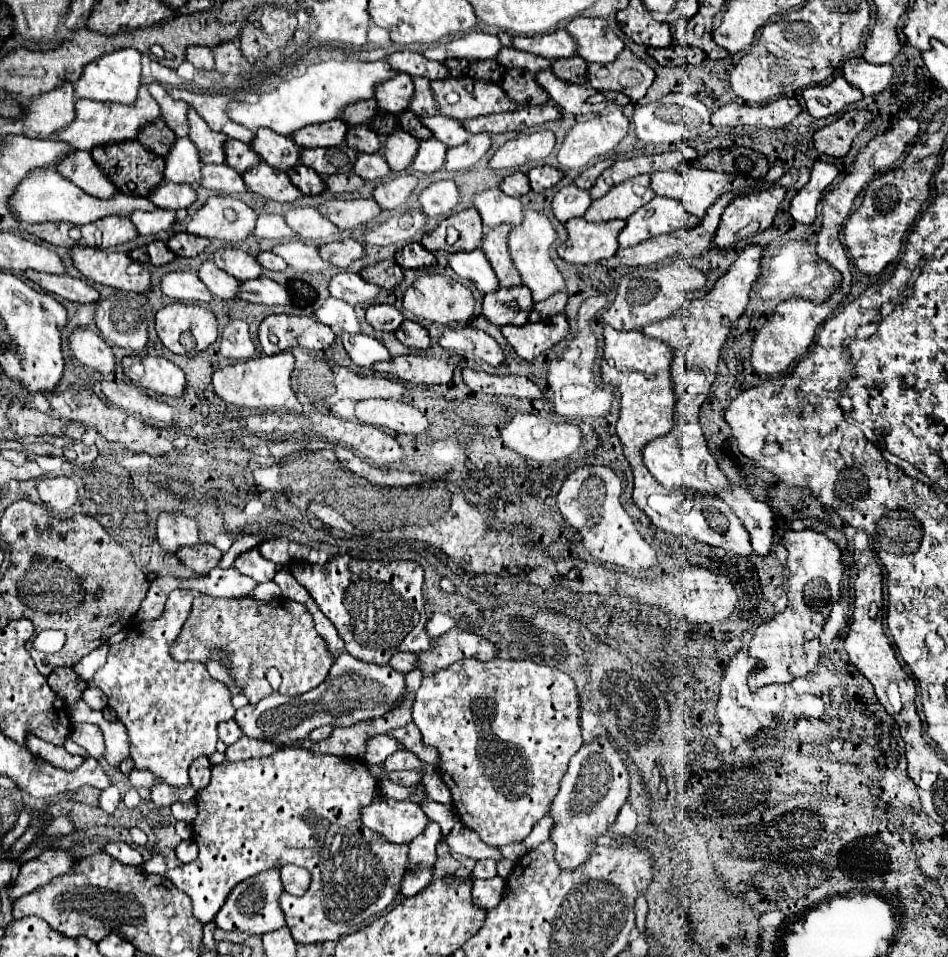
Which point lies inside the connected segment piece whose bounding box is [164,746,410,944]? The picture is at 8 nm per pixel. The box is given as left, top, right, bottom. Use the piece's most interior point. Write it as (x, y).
(293, 807)

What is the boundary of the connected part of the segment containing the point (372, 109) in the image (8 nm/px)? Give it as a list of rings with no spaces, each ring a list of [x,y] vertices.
[[[362,100],[362,102],[354,102],[354,104],[348,104],[344,110],[342,110],[342,120],[348,124],[348,126],[356,126],[356,124],[368,124],[370,118],[376,114],[378,106],[374,100]]]

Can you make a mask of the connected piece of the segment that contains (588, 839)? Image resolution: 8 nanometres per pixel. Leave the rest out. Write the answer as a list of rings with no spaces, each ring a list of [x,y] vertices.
[[[606,736],[594,738],[572,756],[550,812],[550,816],[556,820],[556,826],[552,830],[556,858],[558,864],[564,866],[564,870],[574,870],[576,866],[580,866],[596,846],[592,838],[604,834],[608,826],[614,824],[622,804],[628,798],[628,782],[628,766]]]

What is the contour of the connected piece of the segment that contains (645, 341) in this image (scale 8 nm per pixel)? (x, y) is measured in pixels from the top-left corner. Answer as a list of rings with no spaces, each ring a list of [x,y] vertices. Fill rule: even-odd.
[[[604,324],[604,358],[600,364],[602,380],[610,382],[620,392],[620,418],[616,424],[616,434],[620,438],[626,460],[630,462],[634,474],[634,504],[644,510],[644,514],[654,522],[654,514],[648,506],[648,496],[656,490],[656,480],[646,470],[642,462],[642,446],[652,438],[664,436],[674,426],[674,386],[670,382],[672,374],[672,348],[662,340],[648,338],[642,332],[622,332]]]

